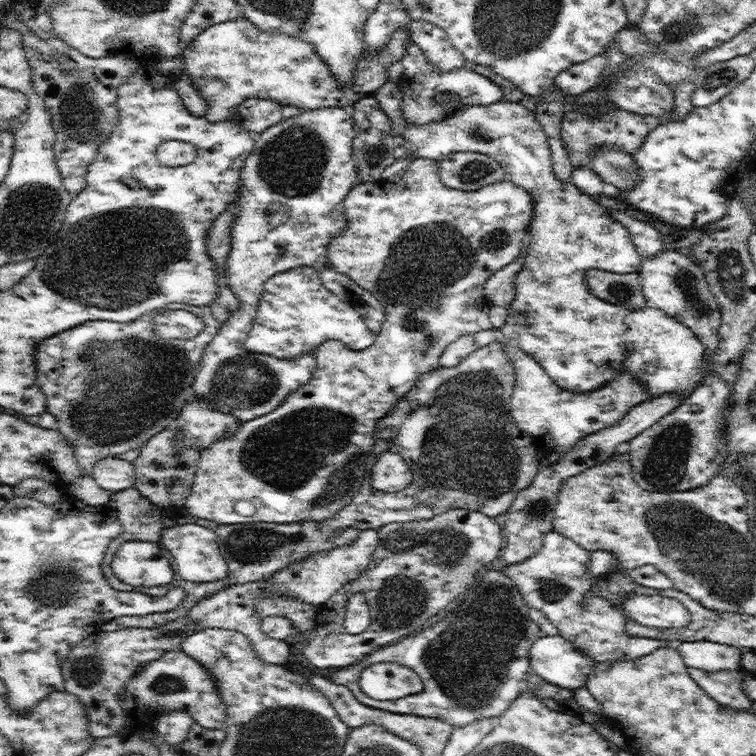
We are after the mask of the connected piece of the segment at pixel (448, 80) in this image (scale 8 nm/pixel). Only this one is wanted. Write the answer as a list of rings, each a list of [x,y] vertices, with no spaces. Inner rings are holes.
[[[411,40],[407,42],[407,52],[403,56],[403,78],[397,82],[397,86],[403,92],[403,100],[401,100],[401,118],[405,120],[407,128],[413,126],[425,126],[425,124],[435,124],[441,122],[445,118],[449,118],[449,114],[453,114],[455,110],[461,108],[469,108],[469,106],[491,106],[495,102],[501,102],[501,88],[495,86],[489,78],[467,70],[467,68],[459,68],[459,70],[449,70],[445,74],[439,74],[431,62],[427,60],[427,56],[419,50],[417,44],[413,44]]]

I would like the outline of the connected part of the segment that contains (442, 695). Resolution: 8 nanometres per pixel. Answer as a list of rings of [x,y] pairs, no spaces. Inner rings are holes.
[[[491,566],[485,568],[479,580],[471,588],[467,588],[461,604],[467,606],[457,606],[437,624],[429,628],[425,626],[421,632],[409,634],[393,646],[383,646],[377,652],[373,650],[365,660],[359,660],[349,668],[329,670],[327,678],[339,686],[347,686],[347,690],[351,690],[351,694],[363,706],[387,710],[391,714],[437,718],[453,728],[475,724],[481,718],[497,720],[521,692],[531,690],[545,706],[549,706],[549,710],[579,718],[593,730],[601,732],[605,740],[619,746],[619,750],[631,750],[631,746],[627,746],[625,734],[621,734],[617,726],[613,726],[605,718],[593,716],[589,710],[583,710],[583,706],[575,702],[573,690],[549,686],[533,672],[527,654],[533,642],[541,638],[541,630],[535,622],[531,622],[527,614],[529,608],[523,604],[511,578],[507,578],[503,572],[491,570]],[[379,662],[399,662],[403,666],[409,666],[423,680],[423,690],[411,696],[403,696],[401,700],[375,700],[365,696],[359,690],[361,670]]]

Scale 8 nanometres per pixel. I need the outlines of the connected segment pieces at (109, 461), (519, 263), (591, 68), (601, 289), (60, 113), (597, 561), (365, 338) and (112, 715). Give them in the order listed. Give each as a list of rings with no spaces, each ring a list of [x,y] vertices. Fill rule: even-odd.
[[[101,458],[93,466],[93,480],[107,492],[121,492],[133,486],[135,468],[133,464],[115,458]]]
[[[519,256],[517,260],[513,260],[511,264],[503,266],[501,270],[493,272],[487,280],[485,280],[485,288],[483,294],[485,298],[493,304],[493,306],[503,306],[509,308],[509,304],[515,298],[515,276],[519,274],[519,270],[523,268],[523,258]]]
[[[601,52],[595,58],[589,58],[585,62],[579,62],[575,66],[571,66],[571,68],[565,68],[561,74],[557,74],[555,84],[563,92],[567,92],[571,96],[579,96],[579,94],[597,86],[605,66],[607,66],[607,58]]]
[[[591,268],[587,272],[587,286],[591,294],[595,294],[599,300],[605,300],[607,304],[631,310],[645,308],[645,298],[641,294],[641,278],[637,272],[617,274]]]
[[[1,12],[1,20],[7,30],[17,30],[23,38],[23,50],[33,70],[33,88],[37,96],[45,100],[49,114],[53,114],[53,132],[57,130],[57,146],[53,146],[53,154],[57,154],[57,166],[61,166],[61,180],[65,178],[67,192],[75,196],[87,186],[87,168],[99,154],[99,146],[109,140],[109,134],[117,126],[117,88],[137,72],[141,60],[125,56],[89,58],[73,50],[61,38],[39,38],[29,26],[13,18],[11,12]]]
[[[605,550],[591,552],[591,558],[589,558],[589,574],[593,578],[603,576],[603,574],[617,574],[617,572],[629,576],[641,588],[651,588],[651,590],[659,590],[659,592],[665,592],[665,590],[673,588],[671,580],[663,572],[659,572],[657,568],[653,568],[651,564],[629,570],[629,568],[619,566],[615,554],[611,554],[611,552],[605,552]]]
[[[301,266],[285,274],[275,274],[265,282],[253,328],[245,340],[245,350],[261,356],[295,360],[307,352],[315,354],[321,342],[345,344],[351,352],[363,352],[375,338],[377,334],[367,328],[363,318],[323,286],[319,272]]]
[[[189,616],[167,622],[161,628],[127,628],[117,632],[101,632],[83,638],[65,658],[61,672],[65,678],[65,692],[79,698],[85,706],[87,730],[93,738],[115,736],[125,726],[125,710],[119,694],[123,694],[127,682],[135,674],[139,664],[155,662],[165,652],[181,652],[185,638],[195,634],[199,624],[193,624]]]

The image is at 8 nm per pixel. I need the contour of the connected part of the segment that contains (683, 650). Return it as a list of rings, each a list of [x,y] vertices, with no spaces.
[[[677,642],[677,652],[685,666],[719,672],[719,670],[741,670],[739,648],[731,648],[715,642]]]

